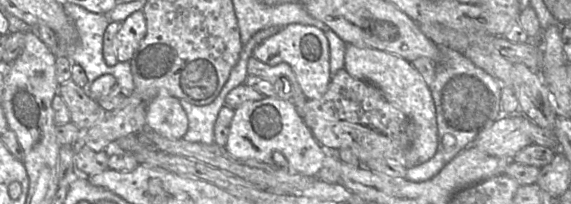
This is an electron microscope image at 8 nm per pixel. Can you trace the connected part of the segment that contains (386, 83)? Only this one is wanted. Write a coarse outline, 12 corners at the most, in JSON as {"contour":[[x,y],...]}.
{"contour":[[348,44],[344,69],[410,122],[408,168],[439,147],[429,84],[404,58]]}

